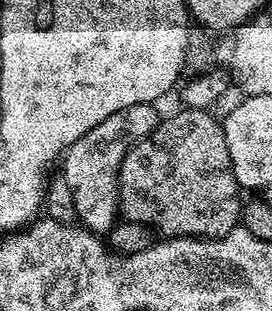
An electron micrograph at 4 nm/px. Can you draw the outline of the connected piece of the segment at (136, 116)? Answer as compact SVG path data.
M153 103L128 105L120 113L112 113L105 121L100 121L80 141L76 141L66 150L60 160L60 174L68 181L72 189L72 201L76 201L77 220L87 231L95 233L109 232L119 218L118 174L126 154L143 139L158 128L159 108Z

